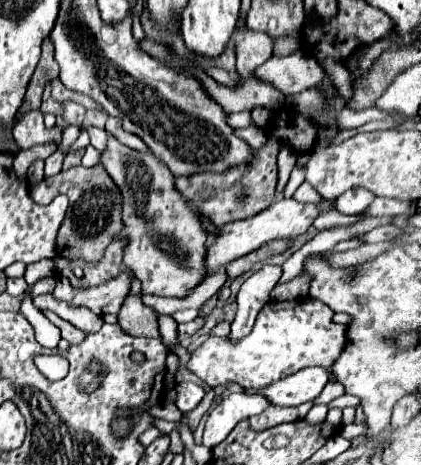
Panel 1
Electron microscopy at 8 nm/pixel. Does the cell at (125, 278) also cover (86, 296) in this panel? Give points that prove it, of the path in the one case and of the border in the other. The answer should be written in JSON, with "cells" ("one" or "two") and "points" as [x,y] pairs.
{"cells":"one","points":[[106,290]]}

